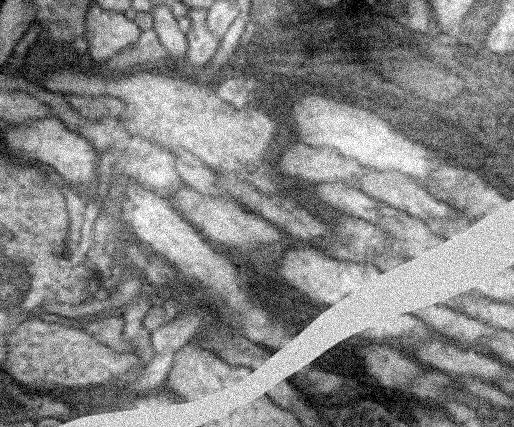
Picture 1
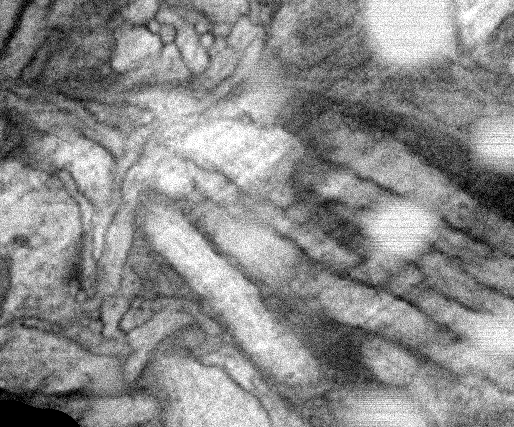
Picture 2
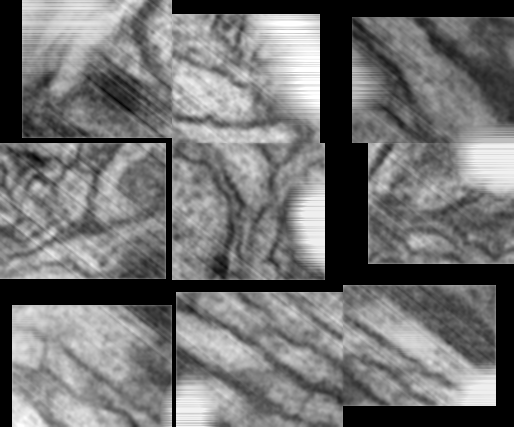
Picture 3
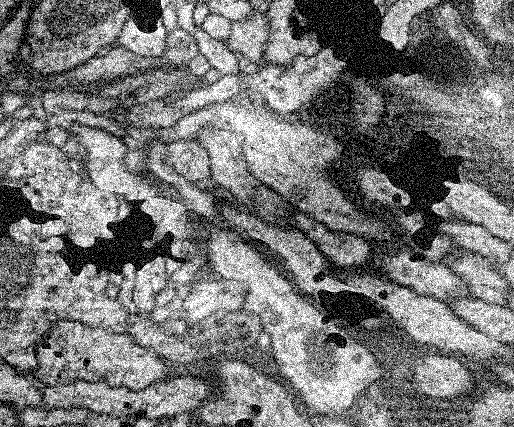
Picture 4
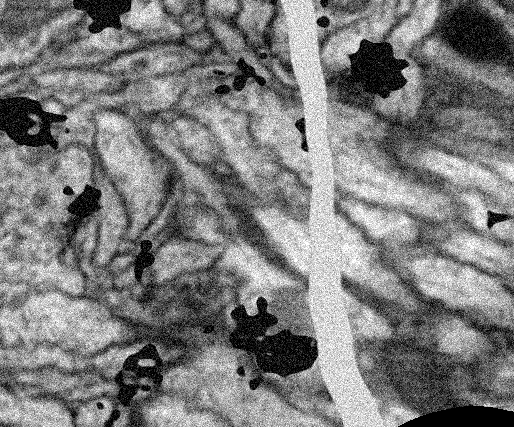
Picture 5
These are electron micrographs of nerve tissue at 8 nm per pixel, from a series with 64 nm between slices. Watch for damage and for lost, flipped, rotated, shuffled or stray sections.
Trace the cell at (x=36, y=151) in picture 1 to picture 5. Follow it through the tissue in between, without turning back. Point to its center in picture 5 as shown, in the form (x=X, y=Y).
(x=142, y=176)

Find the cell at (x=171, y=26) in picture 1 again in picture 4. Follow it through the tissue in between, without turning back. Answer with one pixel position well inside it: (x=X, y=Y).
(x=219, y=58)

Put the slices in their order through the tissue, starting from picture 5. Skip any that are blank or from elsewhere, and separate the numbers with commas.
5, 4, 3, 2, 1

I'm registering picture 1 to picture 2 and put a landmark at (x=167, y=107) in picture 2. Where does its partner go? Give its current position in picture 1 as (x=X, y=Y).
(x=150, y=99)

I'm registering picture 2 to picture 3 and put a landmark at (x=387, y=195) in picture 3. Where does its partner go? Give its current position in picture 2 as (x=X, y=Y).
(x=16, y=80)

